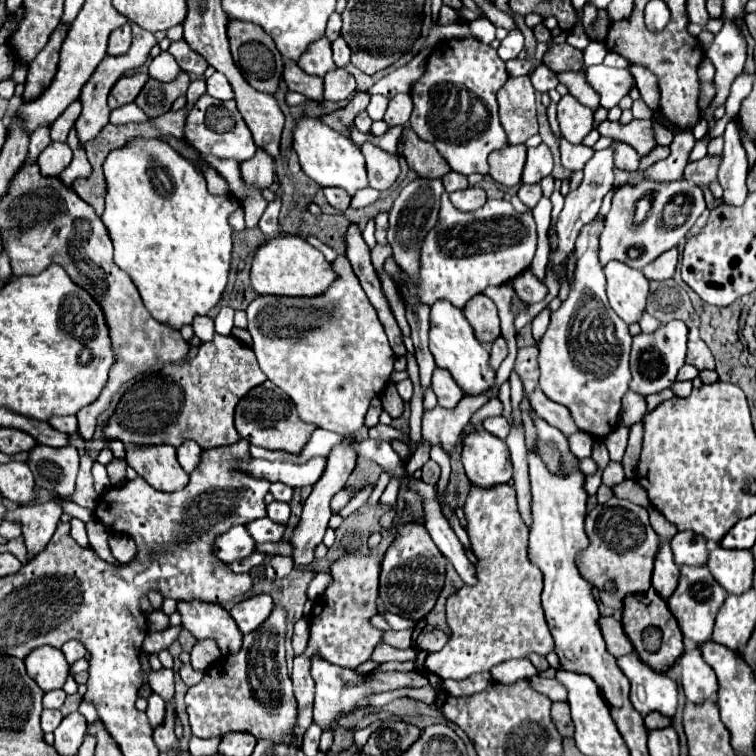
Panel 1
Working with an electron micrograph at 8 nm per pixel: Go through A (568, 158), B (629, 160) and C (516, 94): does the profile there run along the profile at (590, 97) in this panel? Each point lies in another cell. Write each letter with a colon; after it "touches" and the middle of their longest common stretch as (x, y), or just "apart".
A: apart
B: apart
C: apart

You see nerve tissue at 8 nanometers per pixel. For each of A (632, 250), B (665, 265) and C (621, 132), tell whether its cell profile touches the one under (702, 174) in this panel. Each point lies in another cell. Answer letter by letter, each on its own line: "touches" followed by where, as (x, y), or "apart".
A: touches (690, 181)
B: apart
C: apart

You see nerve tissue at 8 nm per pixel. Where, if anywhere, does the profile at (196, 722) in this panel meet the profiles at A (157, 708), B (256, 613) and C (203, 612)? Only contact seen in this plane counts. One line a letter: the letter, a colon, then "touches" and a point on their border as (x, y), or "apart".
A: apart
B: touches (261, 624)
C: touches (238, 651)

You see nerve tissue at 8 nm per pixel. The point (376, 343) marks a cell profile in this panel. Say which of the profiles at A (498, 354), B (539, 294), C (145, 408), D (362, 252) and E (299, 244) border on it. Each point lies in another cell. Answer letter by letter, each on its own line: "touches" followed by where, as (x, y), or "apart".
A: apart
B: apart
C: touches (258, 363)
D: touches (372, 305)
E: touches (305, 296)

